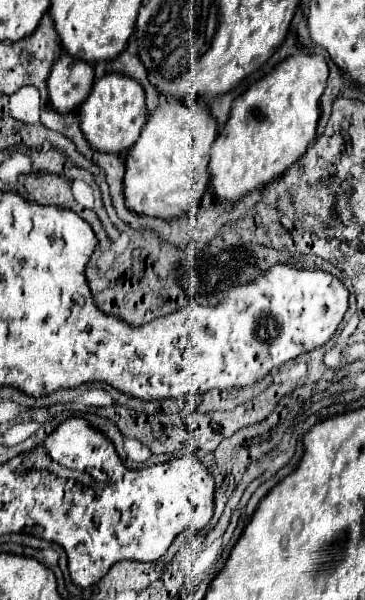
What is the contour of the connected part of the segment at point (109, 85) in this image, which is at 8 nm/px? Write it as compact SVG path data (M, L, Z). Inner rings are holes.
M116 73L104 75L94 83L88 99L82 103L78 111L78 117L80 117L80 127L86 141L96 151L124 153L138 141L140 131L148 119L144 89L138 81L126 75L116 75Z

